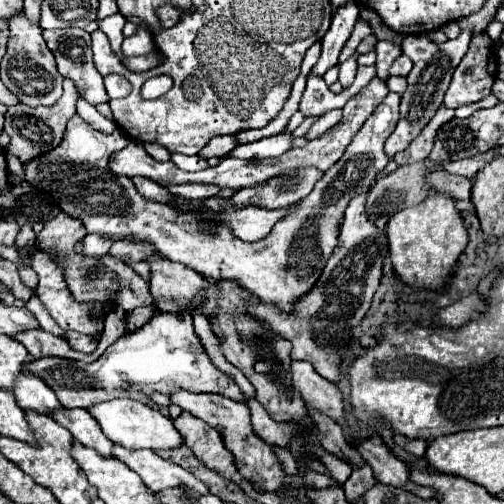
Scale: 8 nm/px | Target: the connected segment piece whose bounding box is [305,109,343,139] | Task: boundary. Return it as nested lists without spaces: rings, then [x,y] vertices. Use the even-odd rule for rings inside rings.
[[[341,109],[327,111],[325,115],[321,115],[321,117],[319,117],[319,119],[313,123],[313,127],[309,129],[309,133],[307,133],[305,137],[307,137],[307,139],[313,139],[313,137],[321,136],[323,133],[341,121],[342,117],[343,113]]]

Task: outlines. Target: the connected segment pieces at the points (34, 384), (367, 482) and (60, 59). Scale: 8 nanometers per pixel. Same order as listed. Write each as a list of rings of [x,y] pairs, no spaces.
[[[25,369],[15,383],[15,399],[23,411],[37,411],[41,415],[51,415],[61,407],[55,393],[39,377],[25,373]]]
[[[363,467],[363,469],[355,469],[351,473],[351,477],[345,481],[345,495],[347,495],[347,501],[357,501],[361,497],[363,491],[371,489],[371,485],[375,485],[375,477],[371,473],[371,467]]]
[[[57,29],[57,31],[43,31],[45,35],[45,43],[47,47],[53,51],[55,59],[57,59],[57,69],[63,77],[71,79],[77,89],[79,95],[89,101],[91,105],[97,103],[105,103],[109,101],[109,95],[103,87],[103,77],[97,73],[95,65],[93,65],[93,53],[91,53],[91,35],[85,29]]]

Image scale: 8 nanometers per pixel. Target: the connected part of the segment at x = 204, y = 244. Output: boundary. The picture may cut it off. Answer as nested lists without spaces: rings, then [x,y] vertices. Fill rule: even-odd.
[[[389,93],[369,121],[363,123],[343,157],[323,173],[315,189],[297,203],[295,211],[277,221],[267,237],[255,243],[239,241],[231,227],[223,223],[201,219],[197,213],[179,211],[171,205],[141,197],[129,177],[115,175],[109,167],[111,153],[129,143],[123,131],[115,131],[111,135],[99,133],[79,115],[69,119],[63,141],[53,151],[25,163],[25,179],[37,189],[51,191],[61,211],[79,219],[87,233],[119,237],[121,241],[133,243],[151,243],[163,259],[187,265],[205,279],[235,281],[259,299],[275,303],[281,311],[291,311],[295,297],[299,299],[315,285],[329,255],[333,253],[343,213],[351,197],[365,195],[375,177],[391,161],[383,145],[399,121],[399,99],[401,97],[397,93]]]

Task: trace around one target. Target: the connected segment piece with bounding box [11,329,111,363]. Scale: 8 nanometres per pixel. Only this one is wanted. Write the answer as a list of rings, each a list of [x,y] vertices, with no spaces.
[[[29,329],[29,331],[23,331],[23,333],[15,333],[11,335],[13,339],[17,339],[19,343],[23,343],[27,347],[27,351],[37,359],[37,357],[47,357],[47,355],[55,355],[55,357],[65,357],[65,359],[79,359],[79,361],[85,361],[85,363],[91,363],[95,361],[107,345],[111,343],[99,343],[99,347],[93,351],[93,353],[79,353],[79,351],[73,351],[69,347],[69,343],[63,339],[63,337],[53,337],[51,333],[45,333],[43,329]]]

